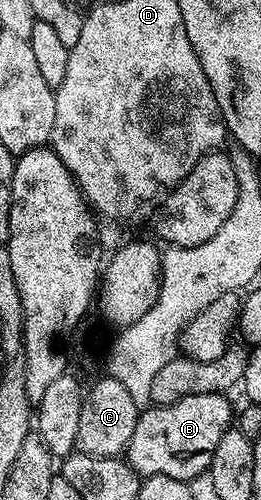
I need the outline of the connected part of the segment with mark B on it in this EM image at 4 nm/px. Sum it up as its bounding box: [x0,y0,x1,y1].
[127,392,235,482]

